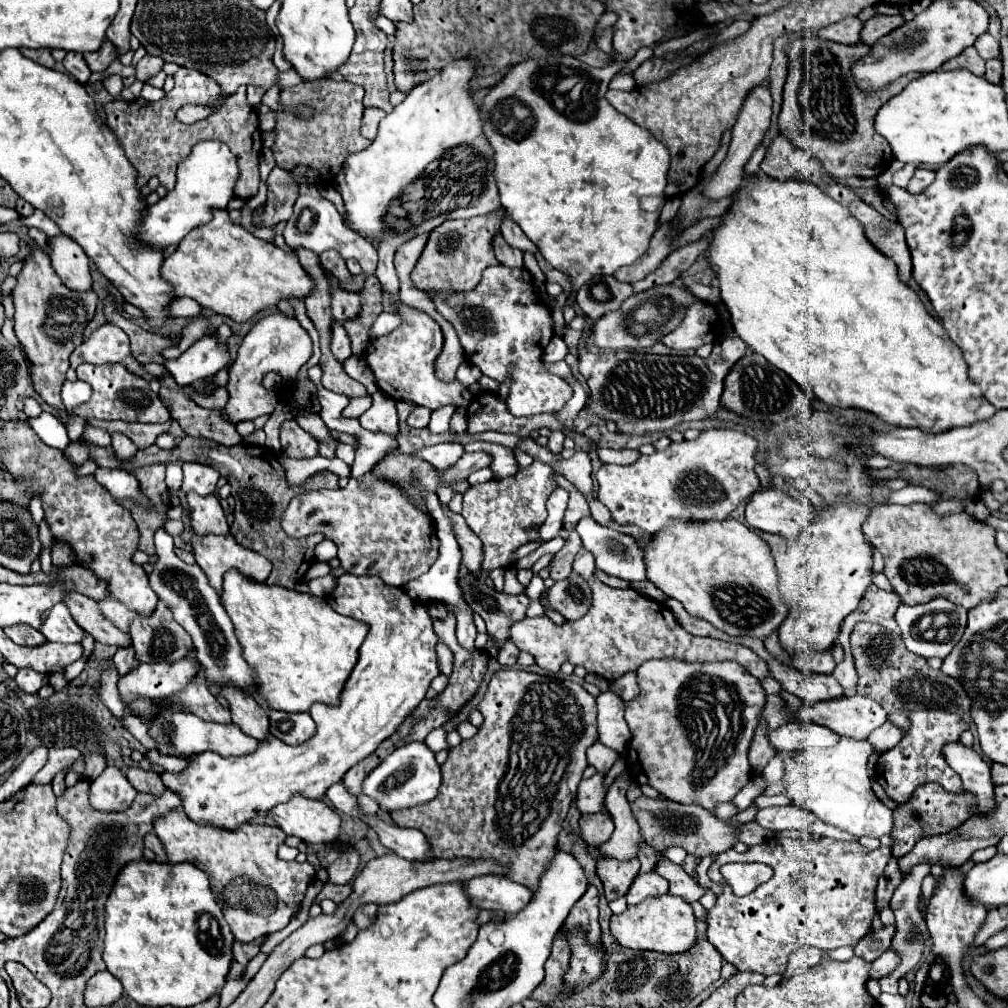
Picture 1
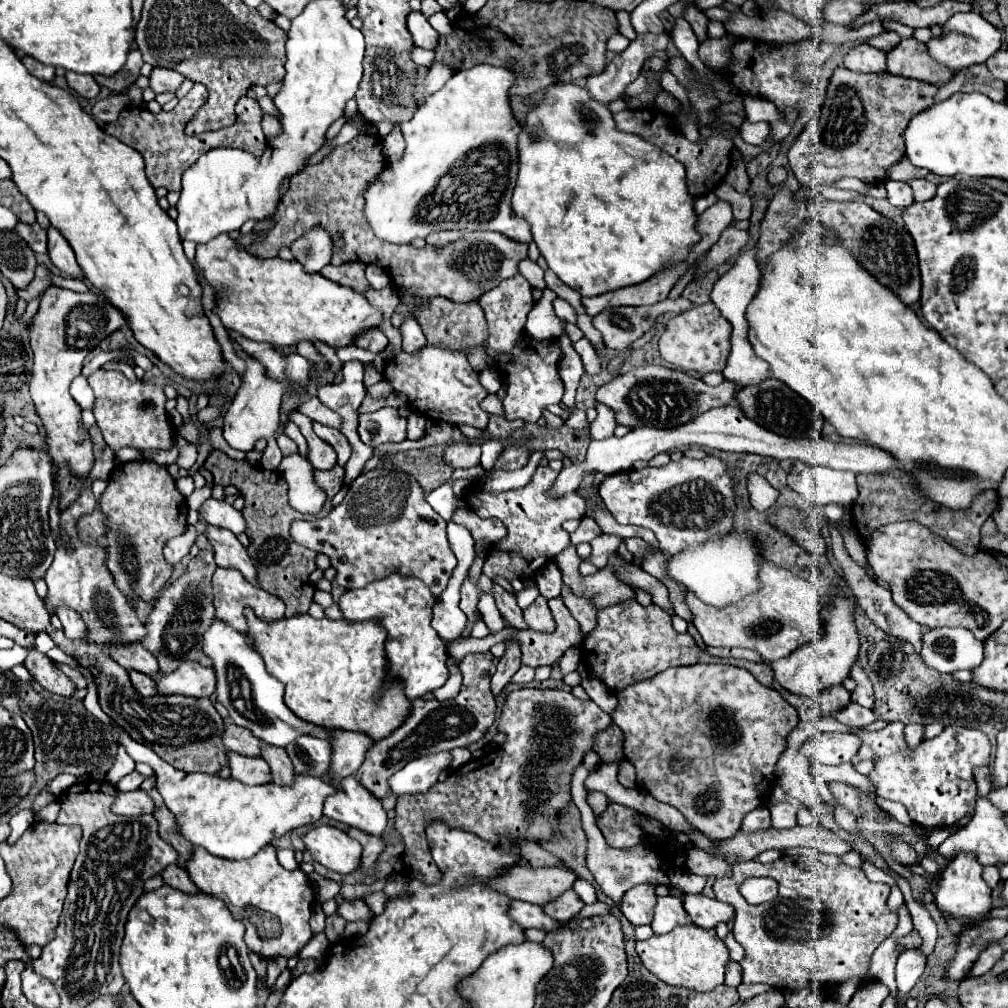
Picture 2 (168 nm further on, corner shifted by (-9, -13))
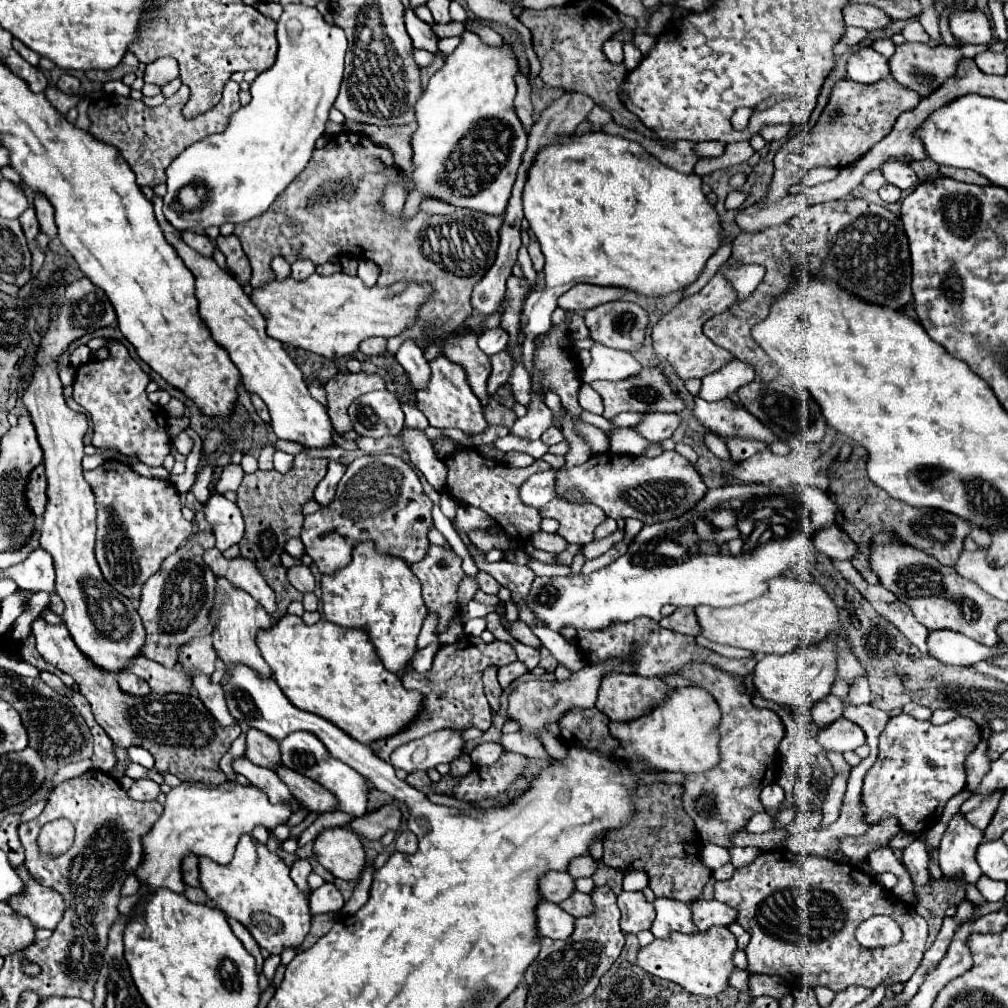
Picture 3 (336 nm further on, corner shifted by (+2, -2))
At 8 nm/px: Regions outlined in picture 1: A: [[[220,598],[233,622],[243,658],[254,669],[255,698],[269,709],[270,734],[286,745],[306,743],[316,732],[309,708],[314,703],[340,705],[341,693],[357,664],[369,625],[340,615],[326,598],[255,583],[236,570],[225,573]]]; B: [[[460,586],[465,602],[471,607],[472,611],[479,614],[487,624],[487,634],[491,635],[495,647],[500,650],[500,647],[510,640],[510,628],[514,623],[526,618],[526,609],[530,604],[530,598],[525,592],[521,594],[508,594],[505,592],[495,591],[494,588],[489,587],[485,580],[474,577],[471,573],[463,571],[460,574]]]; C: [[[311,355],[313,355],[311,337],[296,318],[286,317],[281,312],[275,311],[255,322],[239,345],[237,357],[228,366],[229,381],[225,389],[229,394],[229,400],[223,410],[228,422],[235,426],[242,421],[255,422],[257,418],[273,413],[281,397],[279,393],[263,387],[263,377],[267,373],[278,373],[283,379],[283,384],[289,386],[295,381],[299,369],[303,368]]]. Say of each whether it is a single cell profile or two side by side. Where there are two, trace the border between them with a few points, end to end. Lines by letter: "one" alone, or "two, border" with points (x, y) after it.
A: two, border (269, 710), (289, 712), (308, 712)
B: one
C: one

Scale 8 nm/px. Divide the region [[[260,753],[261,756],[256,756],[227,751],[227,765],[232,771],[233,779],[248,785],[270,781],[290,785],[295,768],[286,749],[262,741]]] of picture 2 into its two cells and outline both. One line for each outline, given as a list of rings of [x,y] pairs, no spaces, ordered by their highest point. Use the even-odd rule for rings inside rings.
[[[262,741],[260,753],[261,758],[266,760],[271,768],[273,782],[290,785],[294,779],[295,768],[290,757],[288,757],[286,749]]]
[[[227,751],[227,765],[232,771],[233,779],[248,785],[265,784],[265,782],[273,781],[271,768],[261,756]]]

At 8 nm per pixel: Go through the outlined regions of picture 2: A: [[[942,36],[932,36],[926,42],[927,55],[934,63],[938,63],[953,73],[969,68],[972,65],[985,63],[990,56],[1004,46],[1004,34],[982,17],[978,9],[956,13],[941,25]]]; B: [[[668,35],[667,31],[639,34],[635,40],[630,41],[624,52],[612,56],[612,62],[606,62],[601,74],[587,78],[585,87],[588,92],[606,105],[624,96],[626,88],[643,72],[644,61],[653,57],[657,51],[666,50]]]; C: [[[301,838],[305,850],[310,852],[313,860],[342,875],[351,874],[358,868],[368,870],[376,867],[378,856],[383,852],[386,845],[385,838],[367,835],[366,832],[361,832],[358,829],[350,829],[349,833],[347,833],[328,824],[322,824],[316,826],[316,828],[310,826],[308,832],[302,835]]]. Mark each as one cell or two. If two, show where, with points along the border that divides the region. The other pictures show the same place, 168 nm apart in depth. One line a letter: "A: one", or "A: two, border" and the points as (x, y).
A: one
B: one
C: two, border (348, 835), (353, 837), (361, 846), (361, 854), (358, 861), (359, 867)

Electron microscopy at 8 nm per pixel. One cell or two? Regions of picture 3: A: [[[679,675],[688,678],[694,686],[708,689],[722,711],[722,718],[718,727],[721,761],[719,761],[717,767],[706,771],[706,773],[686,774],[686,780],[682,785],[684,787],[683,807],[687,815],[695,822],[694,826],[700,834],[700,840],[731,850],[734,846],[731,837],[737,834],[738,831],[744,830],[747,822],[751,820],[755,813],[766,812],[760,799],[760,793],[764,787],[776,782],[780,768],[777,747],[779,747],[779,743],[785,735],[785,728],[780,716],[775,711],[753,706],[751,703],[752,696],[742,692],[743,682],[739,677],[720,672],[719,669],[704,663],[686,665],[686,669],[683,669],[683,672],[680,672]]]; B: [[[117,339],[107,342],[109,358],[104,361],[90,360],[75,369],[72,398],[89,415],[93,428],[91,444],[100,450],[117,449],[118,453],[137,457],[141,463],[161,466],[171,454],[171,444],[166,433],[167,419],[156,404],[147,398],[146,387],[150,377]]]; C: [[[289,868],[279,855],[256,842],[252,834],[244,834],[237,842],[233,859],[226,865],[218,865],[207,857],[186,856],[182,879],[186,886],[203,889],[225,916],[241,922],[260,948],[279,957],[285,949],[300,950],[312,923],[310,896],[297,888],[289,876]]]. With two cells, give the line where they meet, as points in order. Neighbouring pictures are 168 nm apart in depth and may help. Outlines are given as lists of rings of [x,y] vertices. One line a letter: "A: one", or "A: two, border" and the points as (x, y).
A: one
B: one
C: two, border (199, 858), (198, 880), (200, 887)

